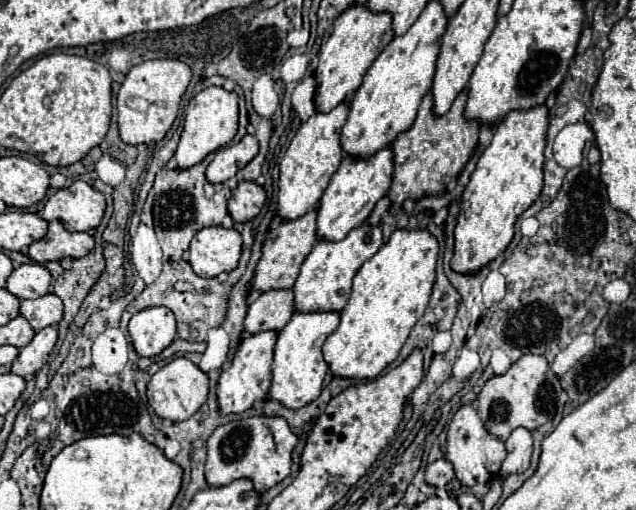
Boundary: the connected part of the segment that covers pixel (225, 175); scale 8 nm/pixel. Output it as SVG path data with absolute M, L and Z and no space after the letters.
M245 135L239 143L219 149L207 167L207 181L215 185L231 179L257 155L257 151L259 151L259 143L253 135Z

